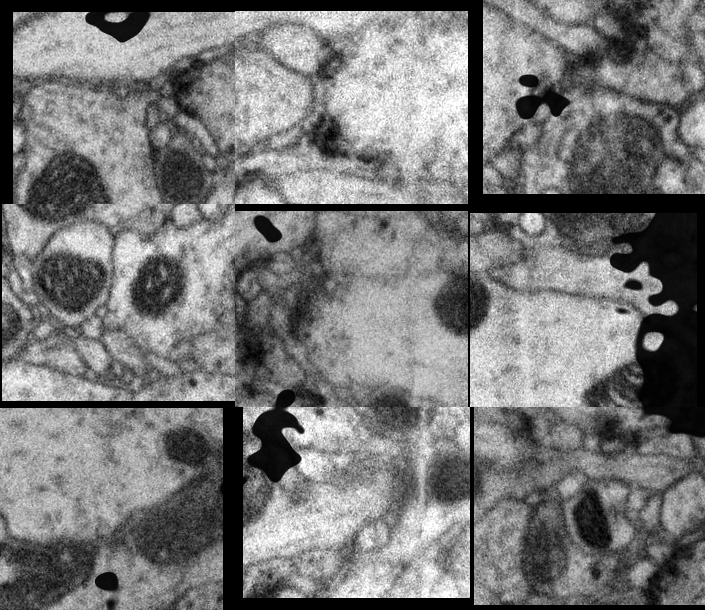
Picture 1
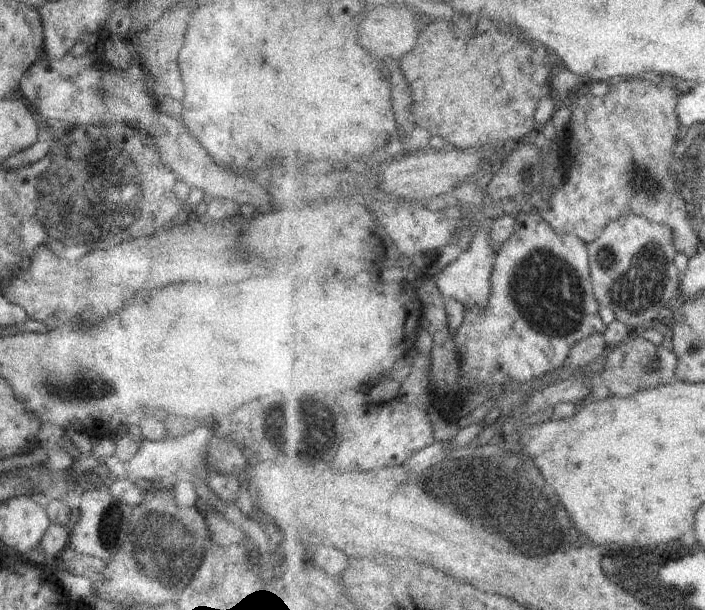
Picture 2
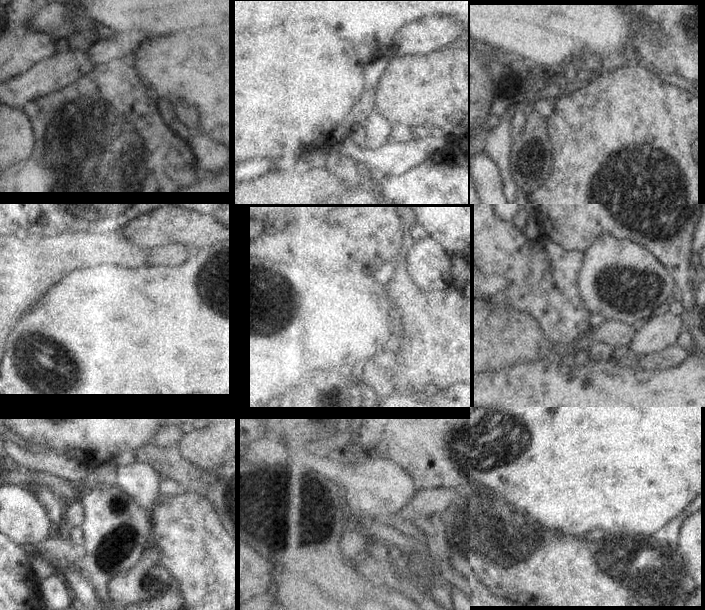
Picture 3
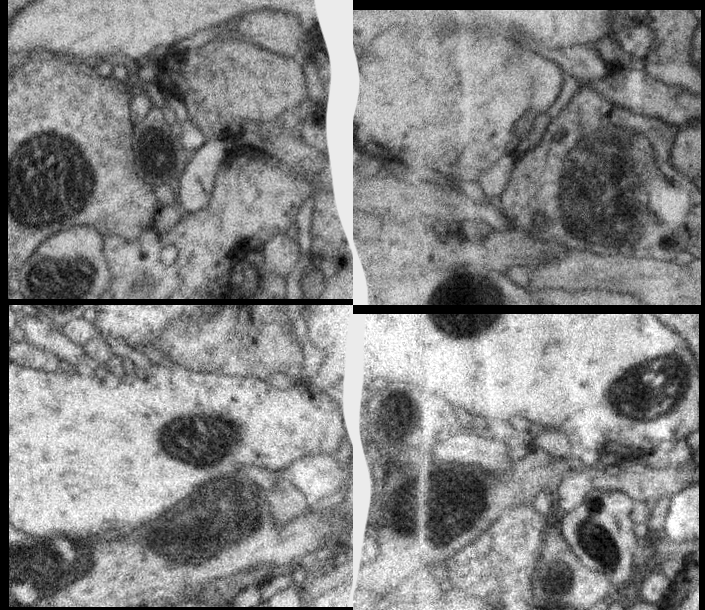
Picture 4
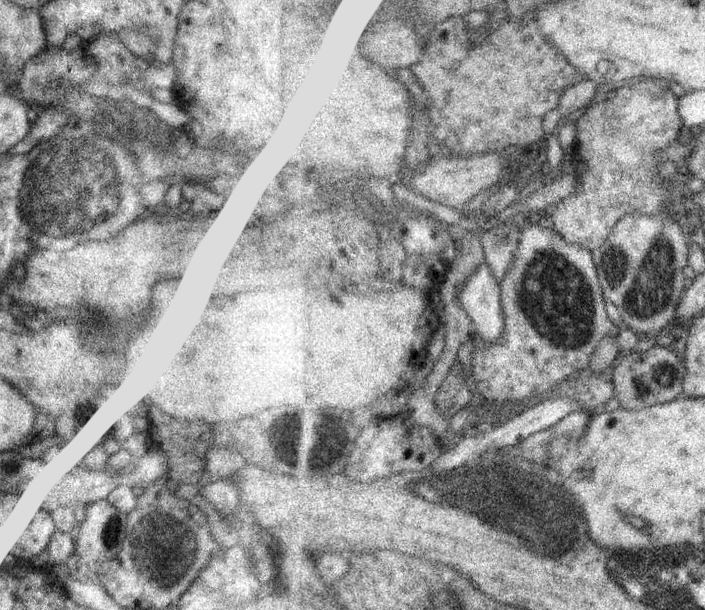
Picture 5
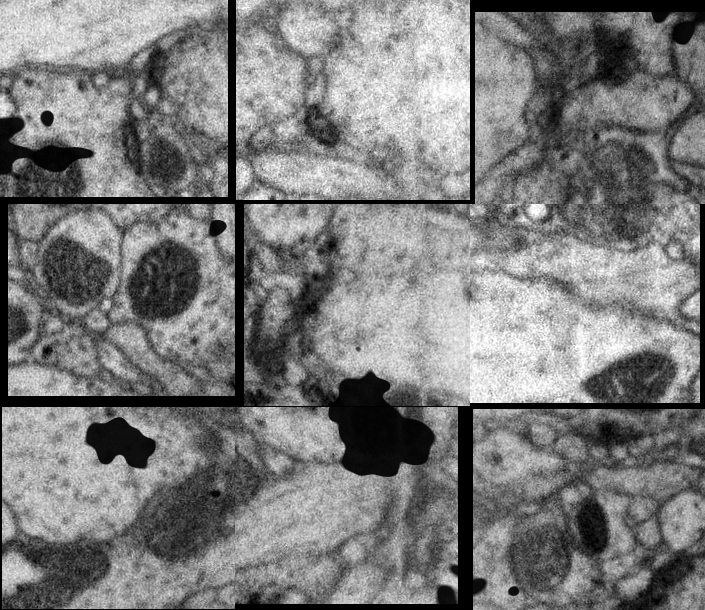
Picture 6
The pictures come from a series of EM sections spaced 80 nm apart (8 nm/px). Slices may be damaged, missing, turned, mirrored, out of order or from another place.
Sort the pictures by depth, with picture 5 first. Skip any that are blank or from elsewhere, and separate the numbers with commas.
5, 2, 6, 1, 4, 3

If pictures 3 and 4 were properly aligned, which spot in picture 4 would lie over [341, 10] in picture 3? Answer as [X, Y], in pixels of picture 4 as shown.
[374, 19]

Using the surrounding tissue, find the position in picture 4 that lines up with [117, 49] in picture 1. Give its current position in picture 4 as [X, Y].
[98, 31]

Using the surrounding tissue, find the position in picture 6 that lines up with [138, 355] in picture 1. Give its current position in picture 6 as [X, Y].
[143, 349]

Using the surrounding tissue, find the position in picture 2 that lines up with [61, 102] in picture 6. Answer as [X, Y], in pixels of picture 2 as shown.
[636, 108]

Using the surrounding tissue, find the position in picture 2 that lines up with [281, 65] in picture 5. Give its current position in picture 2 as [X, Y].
[292, 72]

